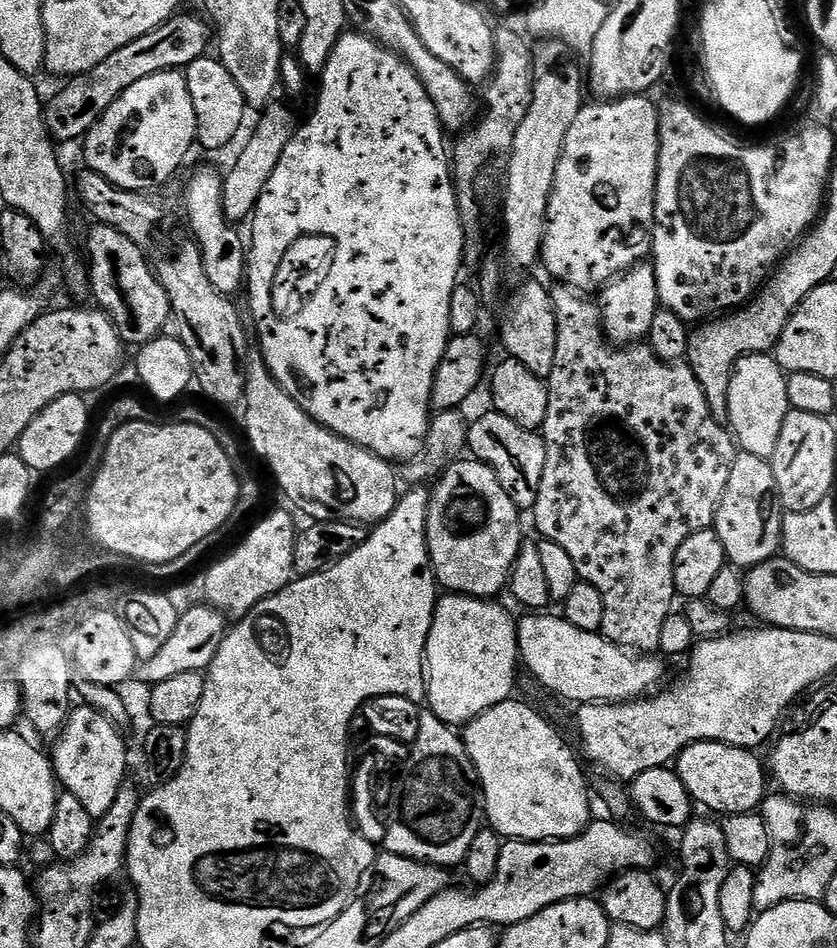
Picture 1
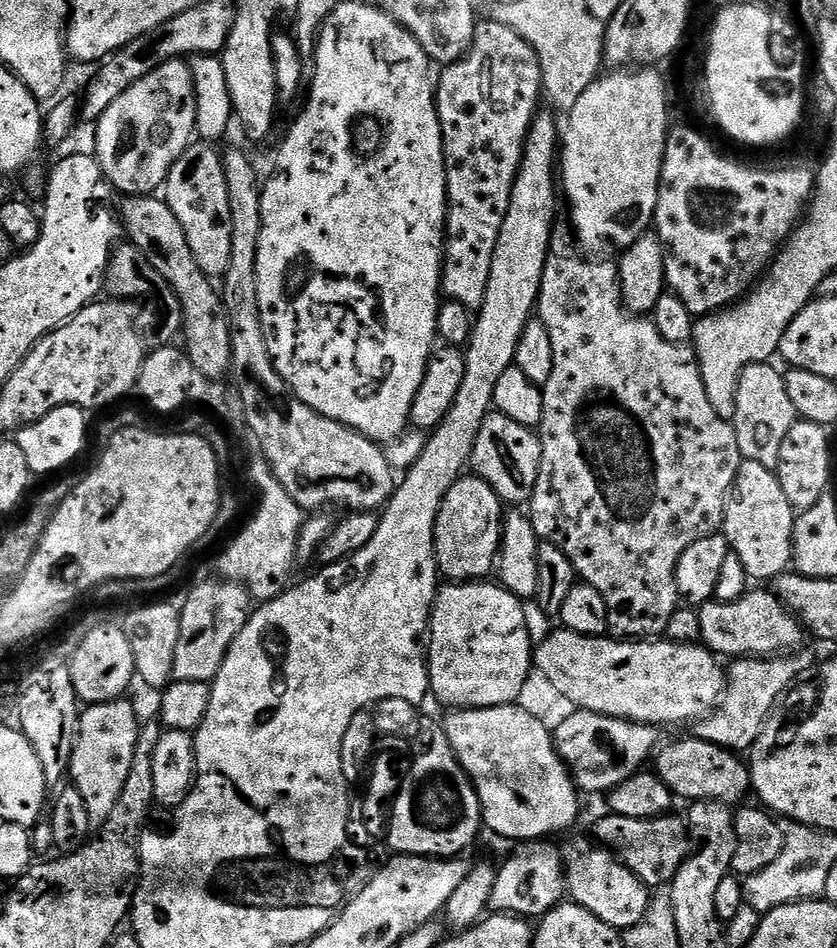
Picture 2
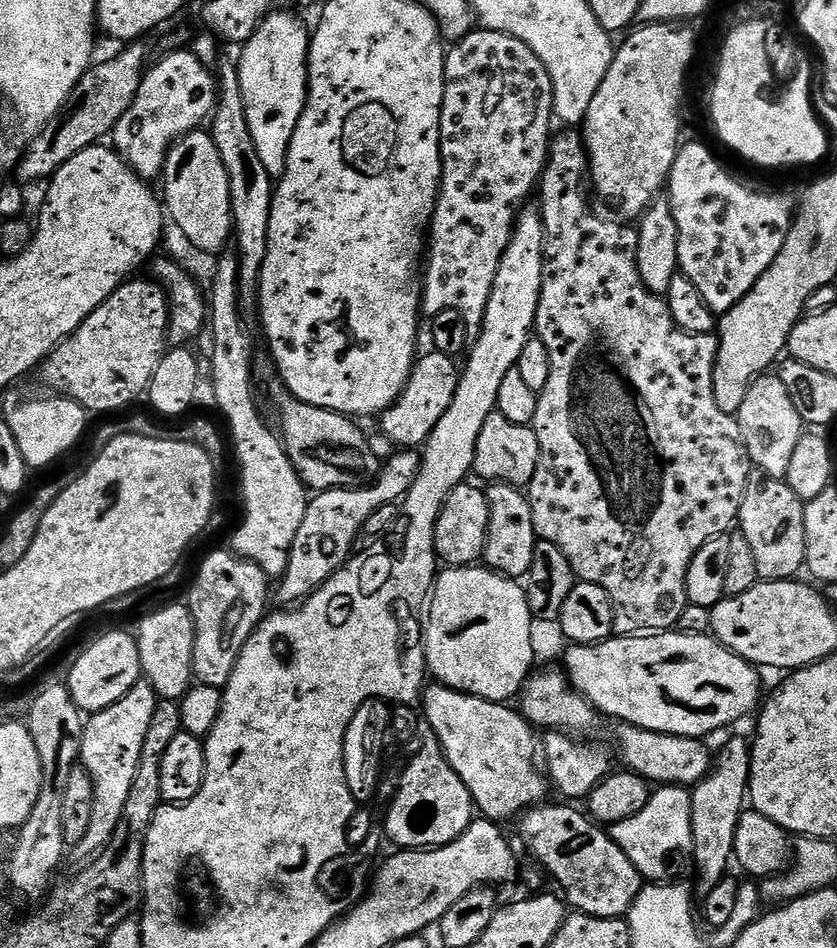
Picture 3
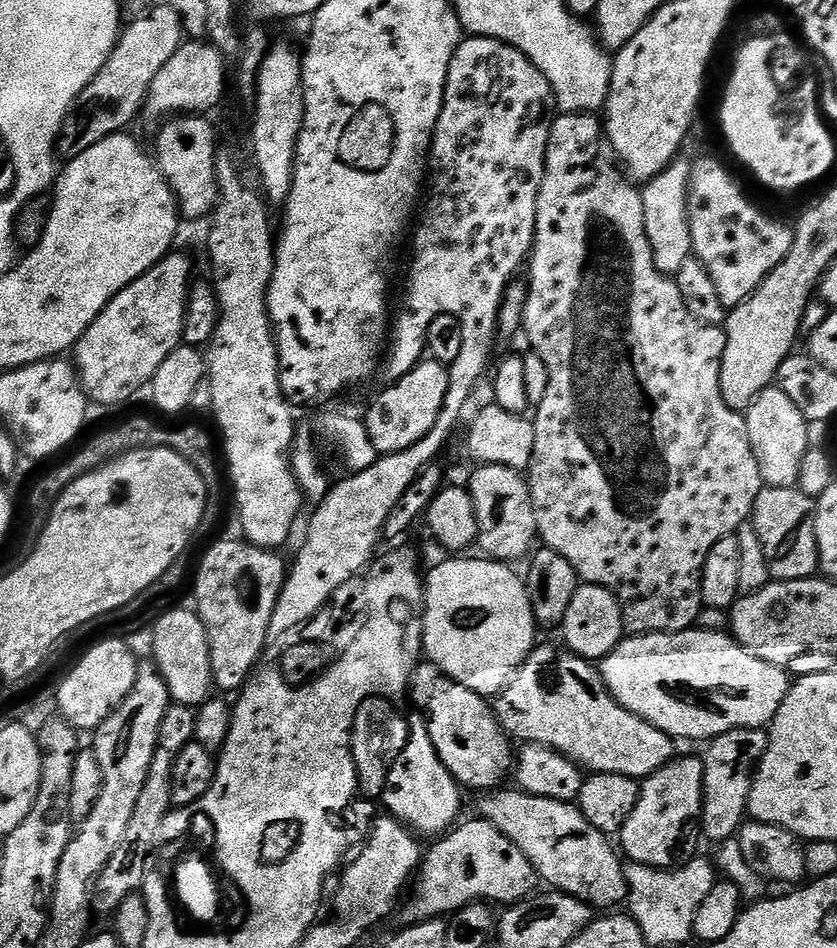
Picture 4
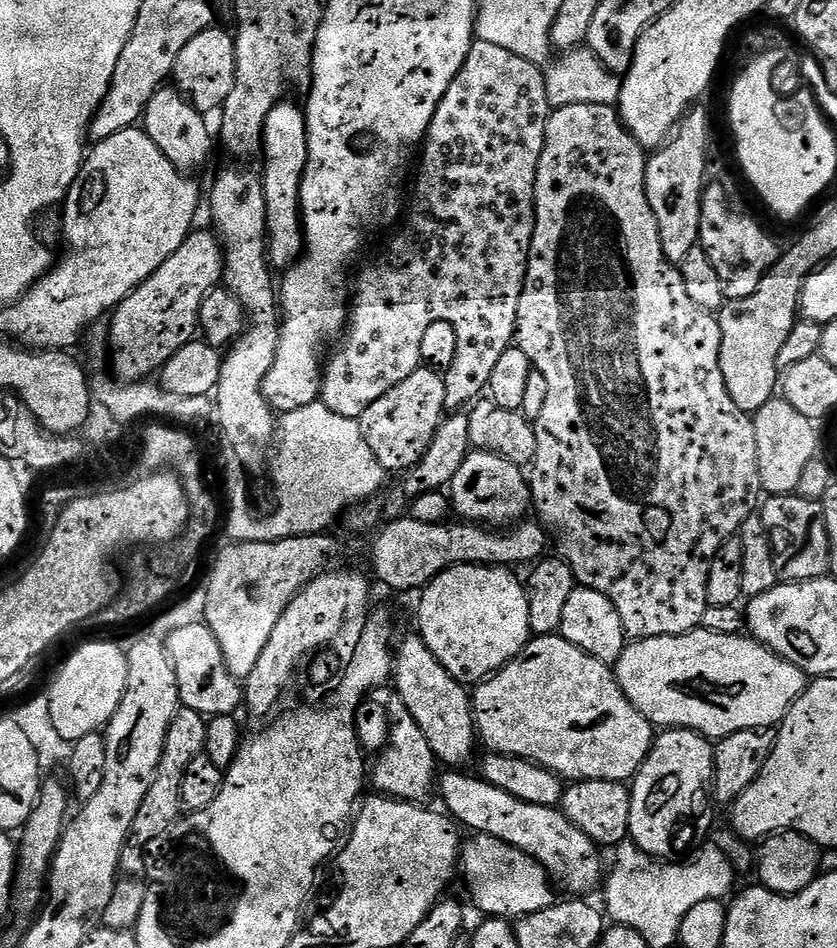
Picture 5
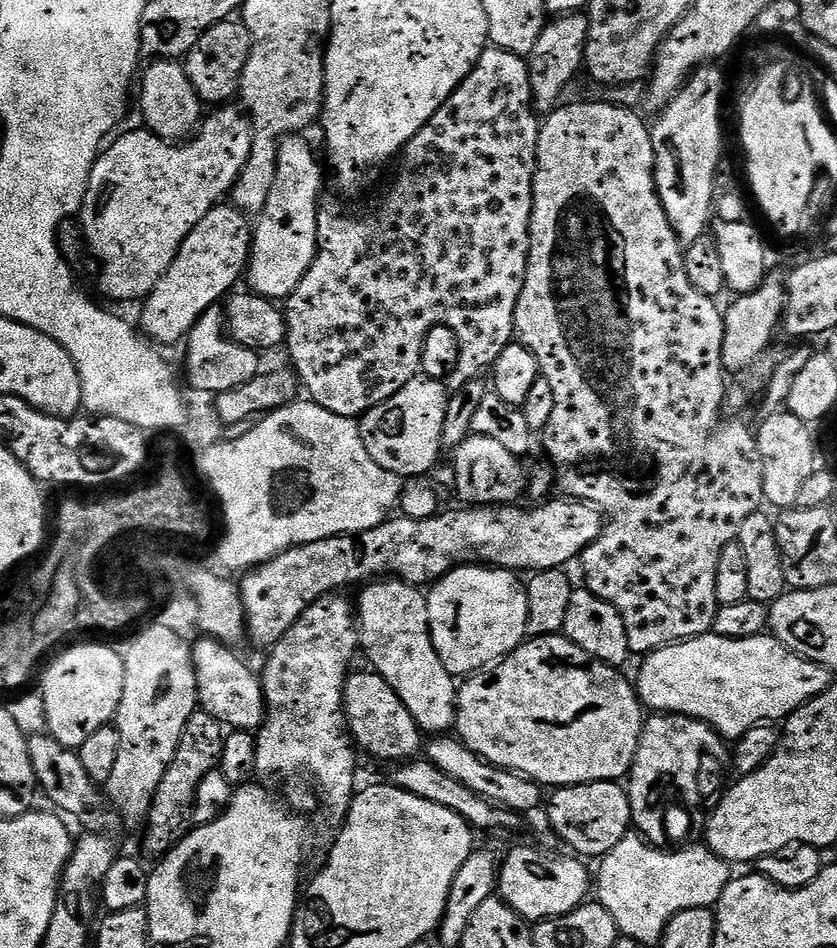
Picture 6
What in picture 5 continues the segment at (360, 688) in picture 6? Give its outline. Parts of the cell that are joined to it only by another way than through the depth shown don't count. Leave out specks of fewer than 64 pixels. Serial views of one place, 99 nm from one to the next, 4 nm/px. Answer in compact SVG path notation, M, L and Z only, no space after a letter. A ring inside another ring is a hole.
M399 698L387 705L391 716L391 732L388 743L379 753L380 761L376 764L376 784L381 793L391 796L394 800L410 800L414 804L424 804L438 784L438 761L434 750L430 750L430 742L426 742L426 734L422 734L422 726L414 722L410 710Z

